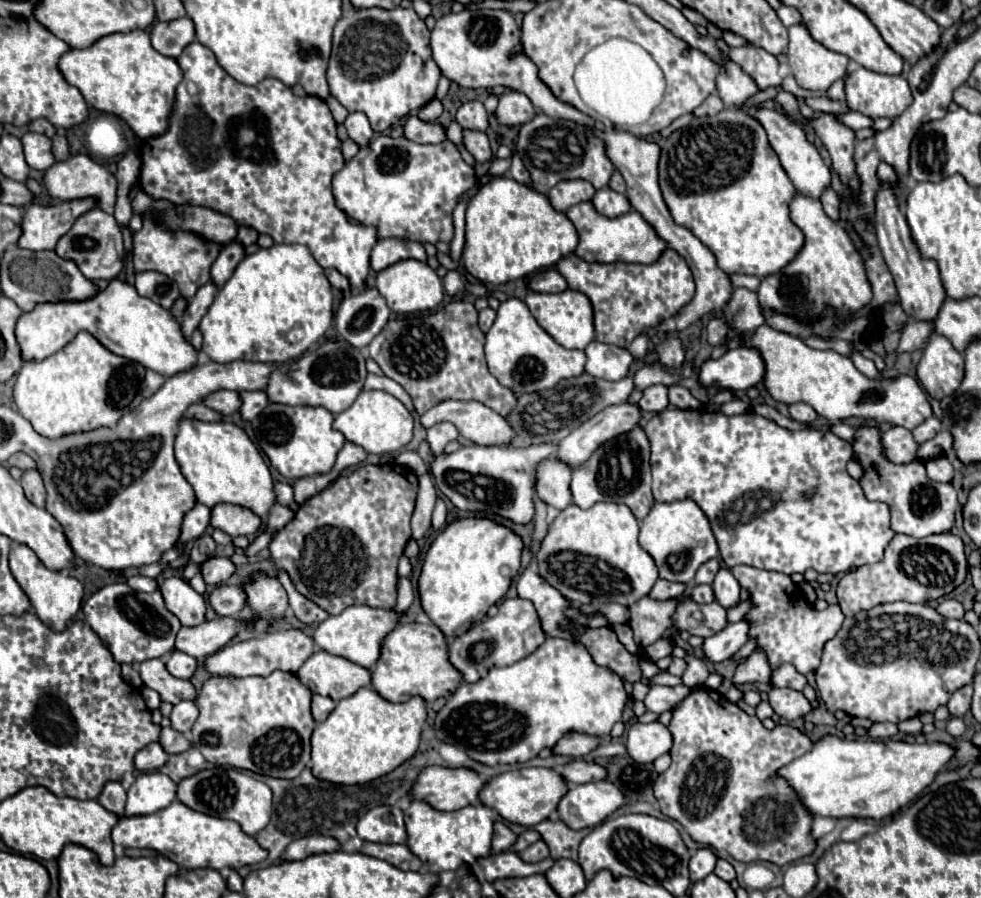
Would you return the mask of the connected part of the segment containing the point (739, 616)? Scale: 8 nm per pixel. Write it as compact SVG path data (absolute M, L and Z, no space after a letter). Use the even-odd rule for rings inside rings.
M748 598L746 601L739 604L739 606L727 610L727 619L730 623L740 621L746 617L751 608L751 600Z

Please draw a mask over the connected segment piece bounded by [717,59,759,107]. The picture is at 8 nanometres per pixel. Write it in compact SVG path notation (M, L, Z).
M723 61L725 63L725 73L717 77L717 93L725 107L733 107L743 103L747 97L755 95L759 89L751 77L747 77L733 61Z

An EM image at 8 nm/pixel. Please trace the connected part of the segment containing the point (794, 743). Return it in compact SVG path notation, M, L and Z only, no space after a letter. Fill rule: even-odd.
M695 689L691 691L675 709L673 709L673 721L669 725L669 731L673 735L673 747L671 747L671 767L661 773L657 777L657 781L653 783L653 793L655 793L655 799L663 805L661 807L661 813L667 815L669 819L675 819L679 821L685 831L691 835L693 841L701 843L701 845L709 845L717 851L727 851L733 859L741 861L741 863L755 863L755 861L769 861L769 863L775 863L775 865L787 865L787 863L793 863L793 861L799 861L807 855L811 855L817 847L817 839L813 837L811 833L811 827L813 827L813 815L811 811L803 805L801 797L795 793L795 789L791 789L791 785L777 773L783 765L791 763L795 757L801 757L803 753L807 753L811 747L813 747L813 741L809 739L809 735L797 727L791 727L791 725L775 725L775 729L765 729L761 725L761 721L757 717L751 717L747 715L743 709L739 709L735 703L731 703L727 697L723 697L721 693L713 691L713 689Z

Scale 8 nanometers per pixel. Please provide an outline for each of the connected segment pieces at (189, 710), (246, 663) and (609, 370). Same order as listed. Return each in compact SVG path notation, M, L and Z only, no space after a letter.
M189 699L189 701L181 701L173 707L173 713L171 713L171 727L181 731L181 733L189 733L193 723L197 721L199 717L199 707L197 707L197 701Z
M297 629L275 631L275 633L267 633L259 639L249 639L249 641L241 641L237 645L223 647L219 653L213 653L211 657L207 657L205 667L209 669L211 675L235 675L235 677L249 677L249 675L267 677L277 669L297 673L297 669L315 651L317 651L317 645L315 645L313 637L305 635L303 631L297 631Z
M591 341L585 347L585 355L585 371L593 377L609 381L619 381L627 377L633 363L633 355L627 349L619 349L617 345L603 345L597 341Z

